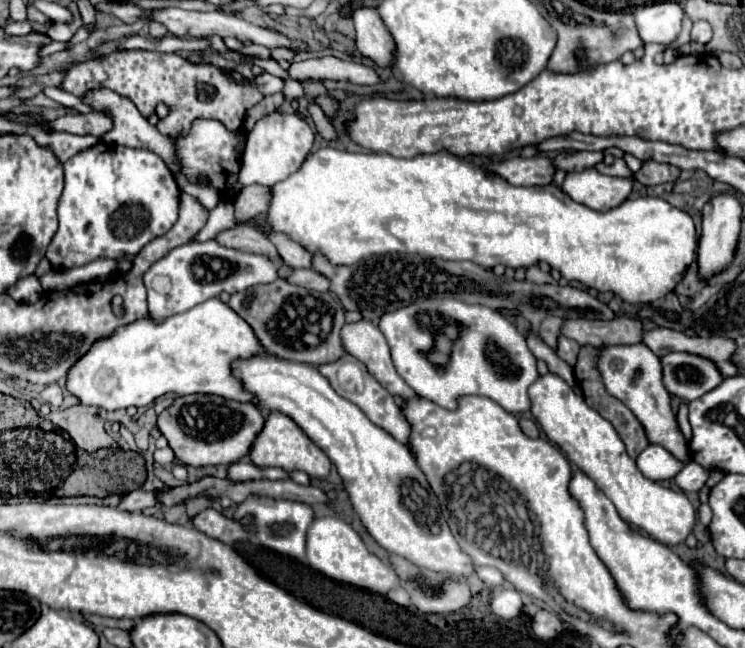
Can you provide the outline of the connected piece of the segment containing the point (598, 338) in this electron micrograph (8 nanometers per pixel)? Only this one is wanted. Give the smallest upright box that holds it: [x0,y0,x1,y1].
[561,316,643,346]

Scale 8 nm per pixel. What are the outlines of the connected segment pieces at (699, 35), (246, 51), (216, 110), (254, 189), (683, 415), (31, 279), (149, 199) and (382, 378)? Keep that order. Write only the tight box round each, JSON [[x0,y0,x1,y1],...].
[[691,20,713,44],[235,46,273,60],[61,50,263,137],[235,184,271,220],[677,400,691,442],[9,274,43,304],[45,142,181,270],[341,320,419,398]]

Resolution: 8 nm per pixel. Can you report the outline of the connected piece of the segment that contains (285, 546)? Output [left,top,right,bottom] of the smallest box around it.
[235,496,315,560]

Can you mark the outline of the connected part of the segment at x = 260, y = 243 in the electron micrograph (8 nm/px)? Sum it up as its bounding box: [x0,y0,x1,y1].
[217,226,293,278]

